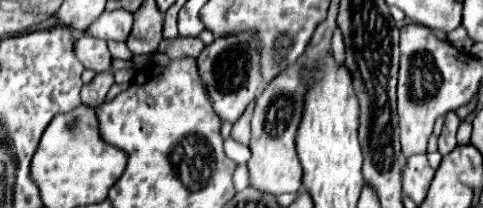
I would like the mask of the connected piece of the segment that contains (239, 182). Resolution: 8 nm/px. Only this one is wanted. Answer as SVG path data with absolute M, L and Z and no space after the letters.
M236 166L236 170L234 170L234 188L240 192L240 190L244 190L246 186L248 186L248 168L246 166Z

